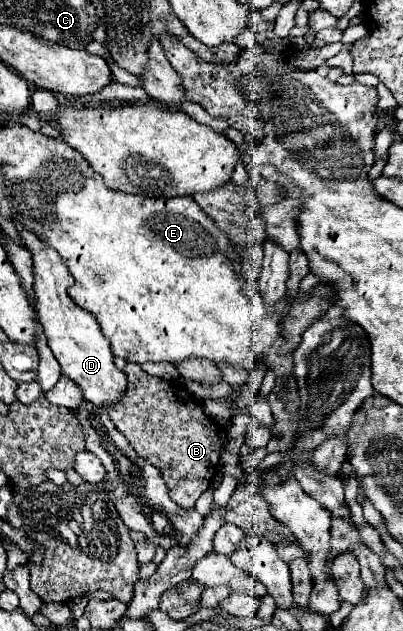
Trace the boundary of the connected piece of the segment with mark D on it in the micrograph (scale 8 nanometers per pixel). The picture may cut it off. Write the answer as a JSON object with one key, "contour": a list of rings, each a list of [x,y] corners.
{"contour":[[[16,223],[16,231],[20,235],[20,241],[26,245],[26,249],[32,255],[32,269],[34,269],[32,275],[34,275],[34,297],[36,297],[38,321],[48,339],[48,347],[52,349],[54,357],[58,359],[62,367],[62,373],[66,373],[70,379],[74,379],[82,387],[84,399],[96,405],[112,403],[124,393],[128,381],[126,381],[126,375],[112,361],[114,355],[108,347],[108,339],[104,339],[94,315],[88,315],[88,311],[76,307],[76,303],[70,299],[68,287],[72,283],[72,275],[68,273],[60,255],[56,255],[56,251],[52,251],[48,245],[40,243],[36,235],[20,227],[18,223]]]}

